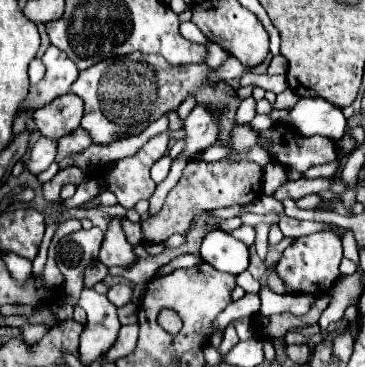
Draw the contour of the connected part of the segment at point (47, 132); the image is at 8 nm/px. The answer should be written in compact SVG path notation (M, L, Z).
M68 92L64 96L54 98L46 106L34 112L36 128L46 138L62 138L80 126L80 118L84 112L84 102L80 96Z

